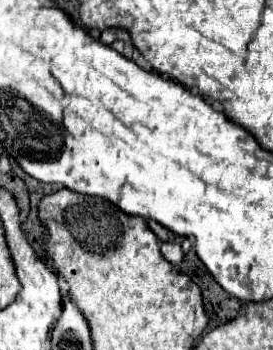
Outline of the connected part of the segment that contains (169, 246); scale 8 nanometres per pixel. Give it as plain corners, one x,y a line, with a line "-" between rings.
163,243
161,245
161,253
163,257
171,263
171,265
179,265
181,259
183,259
183,251
181,251
181,245
175,245
175,243

